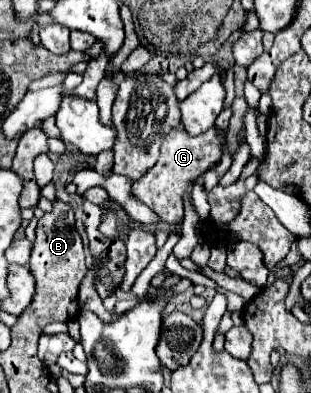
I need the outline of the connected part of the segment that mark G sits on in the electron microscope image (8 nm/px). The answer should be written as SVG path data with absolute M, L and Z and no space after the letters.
M211 127L211 131L205 131L203 135L197 137L187 135L187 131L183 129L171 129L165 135L165 141L161 145L161 157L155 163L155 167L151 167L151 171L147 171L143 179L137 179L131 185L133 197L145 203L159 217L159 221L177 225L183 219L183 195L187 187L191 185L193 179L203 175L221 159L223 149L225 149L225 141L217 137L215 127Z

